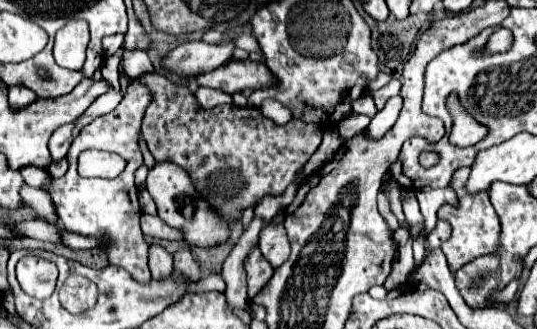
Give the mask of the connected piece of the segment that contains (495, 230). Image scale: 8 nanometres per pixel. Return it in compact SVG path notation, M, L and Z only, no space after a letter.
M457 168L453 172L451 188L457 192L459 204L457 206L443 204L439 208L439 212L437 212L437 216L443 218L443 220L449 220L449 224L453 228L449 240L441 246L443 254L447 256L447 262L449 262L449 268L451 270L457 270L465 262L471 262L471 260L475 260L479 256L487 256L487 254L497 252L499 238L501 238L501 222L499 222L499 216L497 216L497 212L493 210L493 206L489 202L489 194L487 192L469 194L467 188L465 188L467 178L469 178L469 172L471 172L471 168Z

